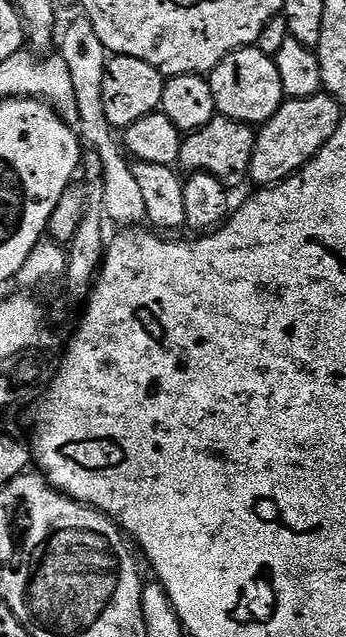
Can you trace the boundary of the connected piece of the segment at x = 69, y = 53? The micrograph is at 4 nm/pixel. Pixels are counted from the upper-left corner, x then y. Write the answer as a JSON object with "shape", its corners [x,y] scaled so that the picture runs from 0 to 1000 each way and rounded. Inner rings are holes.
{"shape":[[[237,25],[185,49],[179,78],[173,78],[182,96],[199,105],[199,115],[211,124],[217,143],[211,165],[214,170],[228,170],[228,190],[240,195],[234,215],[272,239],[286,242],[298,257],[295,289],[303,294],[298,322],[309,327],[312,338],[344,352],[344,356],[390,356],[425,339],[419,306],[390,279],[382,254],[373,251],[370,242],[350,232],[347,217],[338,214],[335,204],[324,203],[315,187],[303,181],[298,138],[309,129],[315,100],[309,75],[303,68],[292,68],[292,60],[280,55],[260,25]]]}

